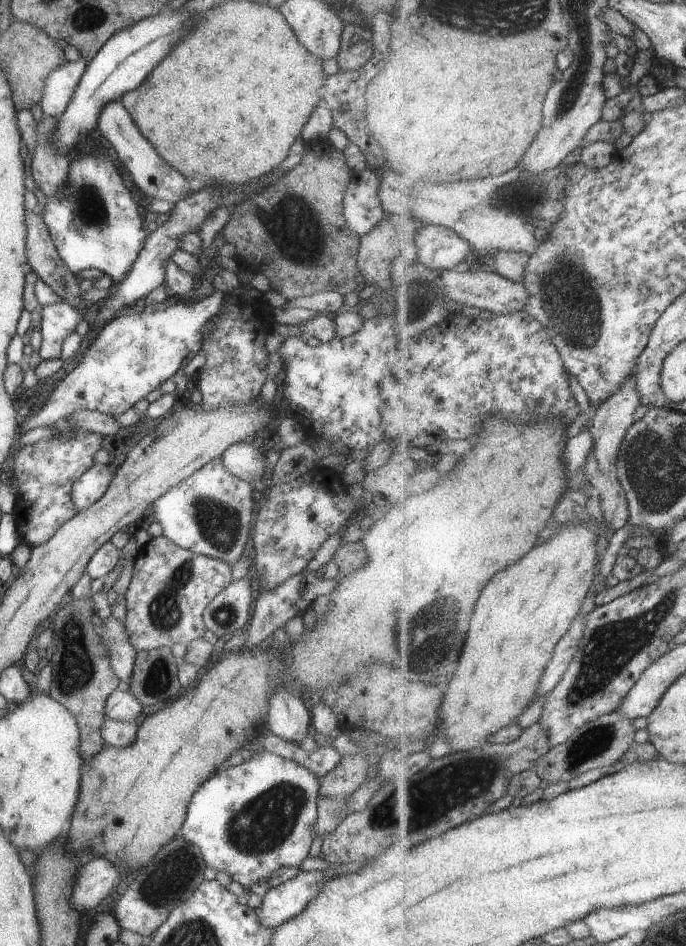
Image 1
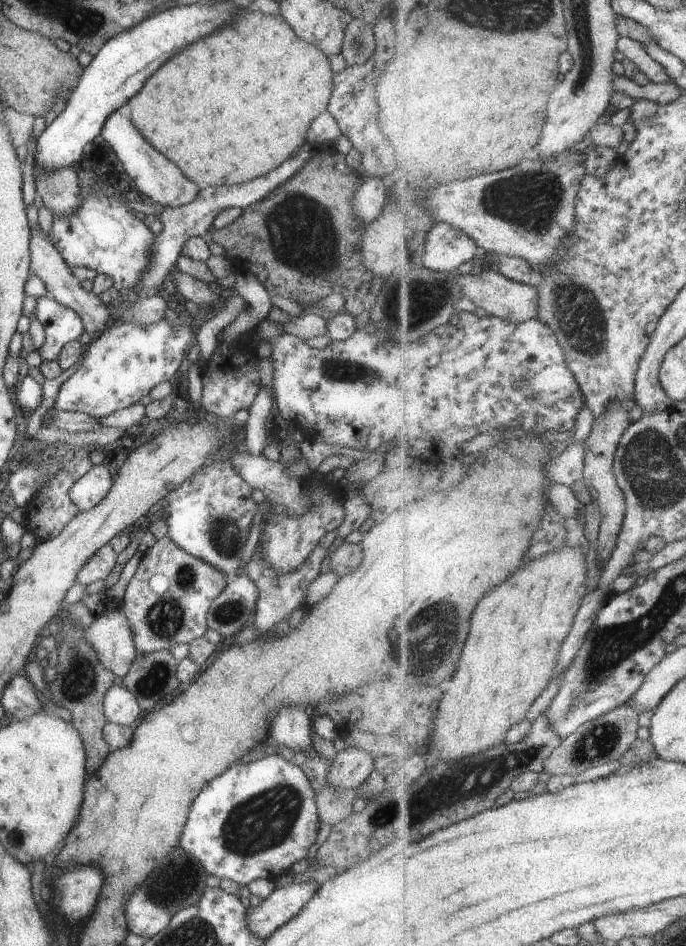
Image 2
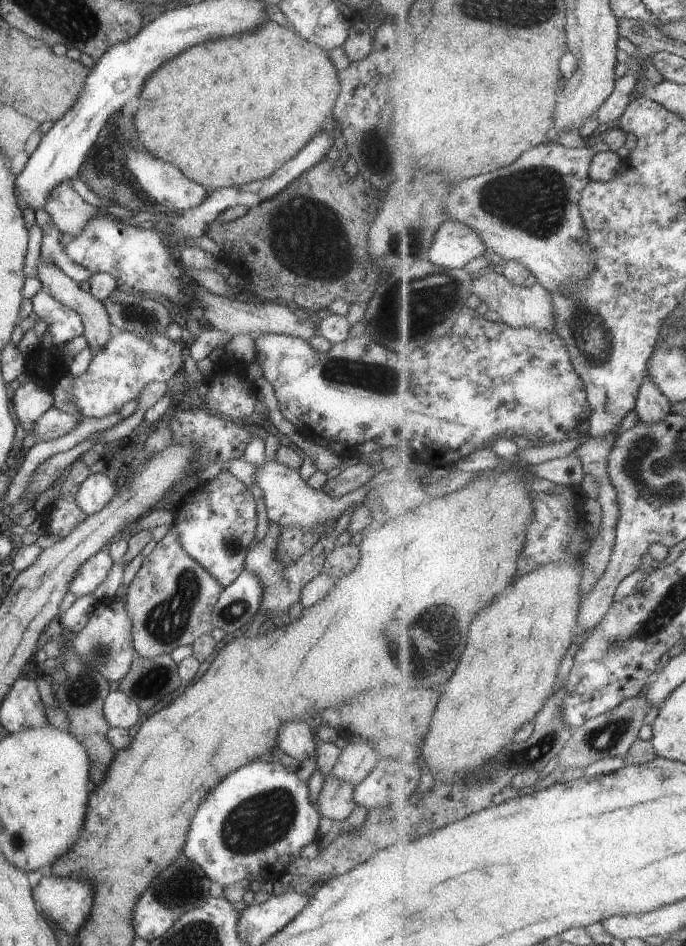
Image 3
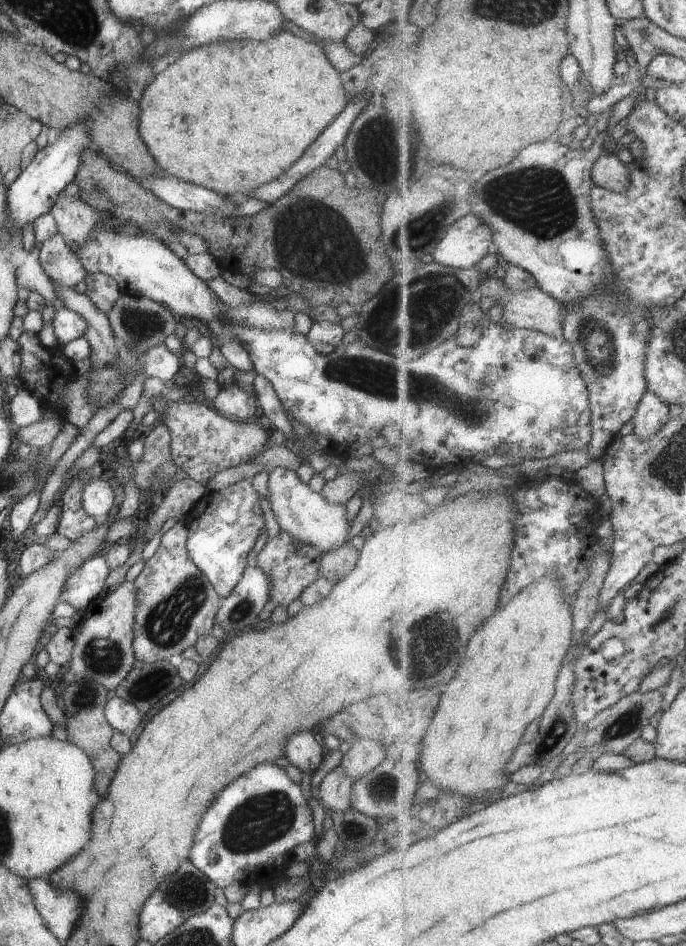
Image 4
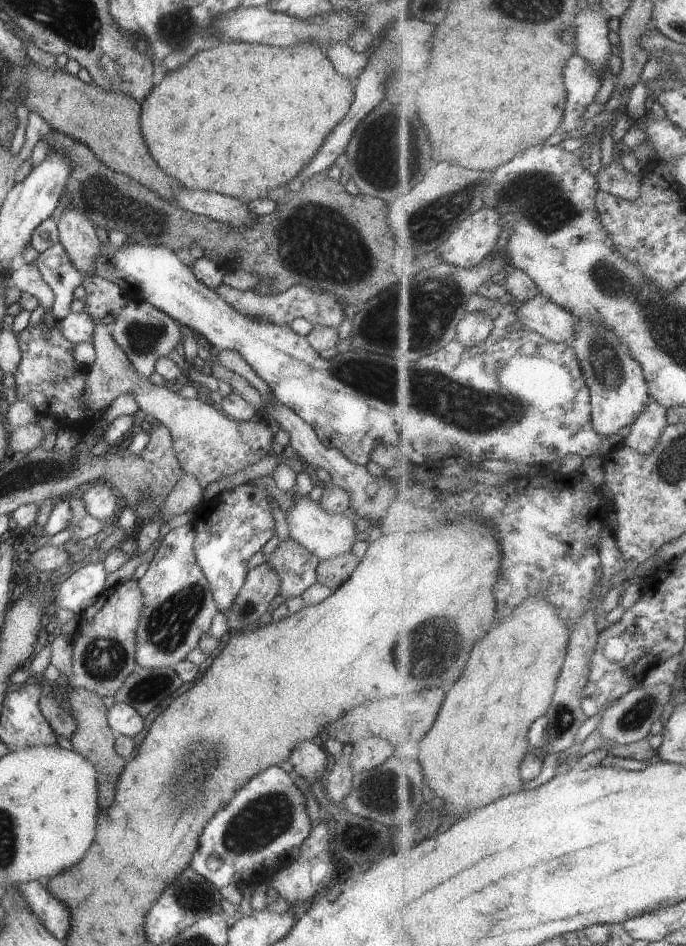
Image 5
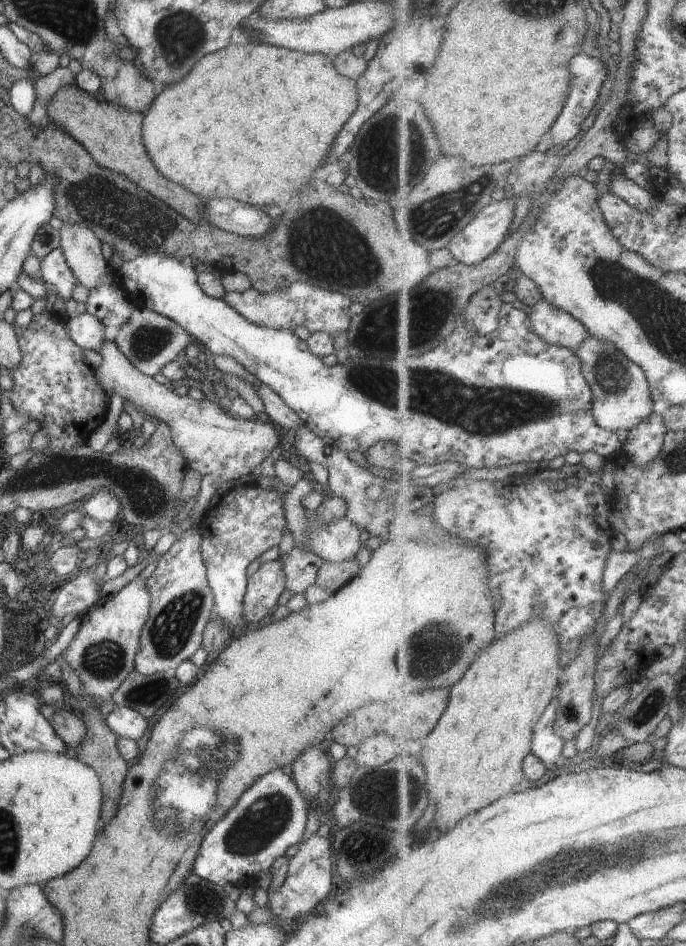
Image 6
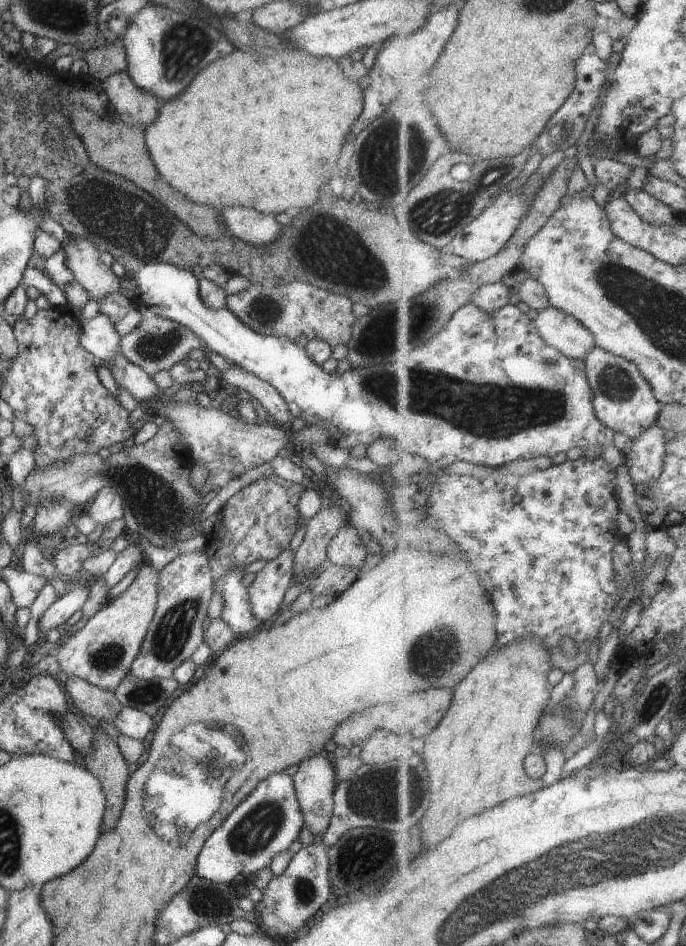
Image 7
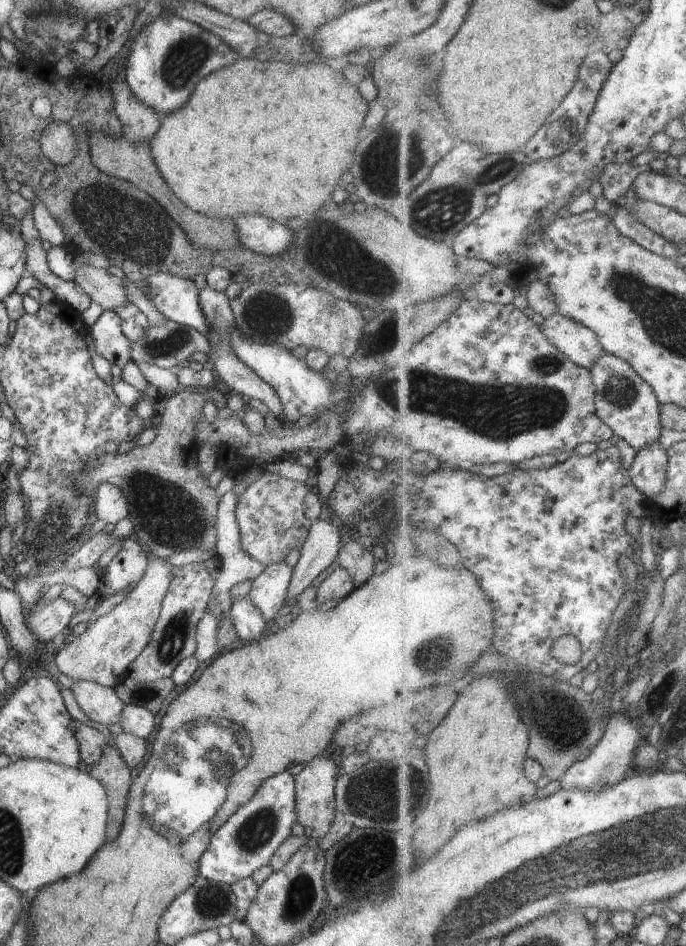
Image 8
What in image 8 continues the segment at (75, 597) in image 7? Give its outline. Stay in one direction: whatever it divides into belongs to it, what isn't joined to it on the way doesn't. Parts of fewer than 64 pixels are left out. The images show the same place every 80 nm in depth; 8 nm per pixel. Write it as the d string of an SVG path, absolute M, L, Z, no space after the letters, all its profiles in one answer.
M55 598L39 602L29 607L24 624L40 643L47 643L67 628L68 622L75 613L75 604L65 599Z

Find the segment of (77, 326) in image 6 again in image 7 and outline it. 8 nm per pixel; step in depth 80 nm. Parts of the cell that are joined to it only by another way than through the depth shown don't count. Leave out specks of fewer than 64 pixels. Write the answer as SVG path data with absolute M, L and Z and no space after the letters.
M97 313L89 320L78 320L77 338L79 346L87 350L96 360L109 361L115 354L120 353L119 340L121 337L105 314Z

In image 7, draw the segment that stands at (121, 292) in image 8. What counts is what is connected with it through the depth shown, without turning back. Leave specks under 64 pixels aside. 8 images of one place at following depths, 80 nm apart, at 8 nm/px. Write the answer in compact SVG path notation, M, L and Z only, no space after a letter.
M67 234L60 247L65 252L66 266L71 270L74 282L83 286L89 299L99 300L109 292L119 291L120 278L115 277L110 268L99 260L100 253L93 242Z

